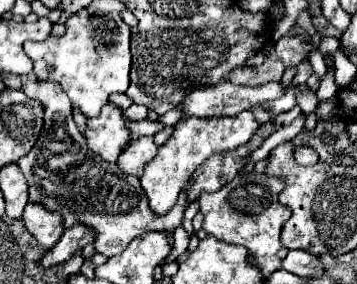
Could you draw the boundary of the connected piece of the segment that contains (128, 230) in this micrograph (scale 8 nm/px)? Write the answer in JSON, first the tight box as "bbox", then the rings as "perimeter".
{"bbox":[17,81,189,257],"perimeter":[[[27,81],[23,93],[31,99],[37,99],[45,107],[45,125],[35,143],[35,147],[17,161],[23,175],[29,183],[29,199],[35,203],[43,203],[47,209],[63,215],[65,227],[73,227],[75,223],[85,223],[97,231],[95,249],[107,257],[115,257],[125,251],[125,247],[139,235],[147,231],[175,231],[181,227],[183,213],[189,205],[187,189],[181,191],[175,207],[165,215],[153,215],[149,211],[147,195],[139,185],[139,179],[133,175],[125,175],[117,163],[103,161],[97,153],[93,153],[81,131],[77,129],[71,103],[65,91],[61,91],[59,83],[41,83]]]}

